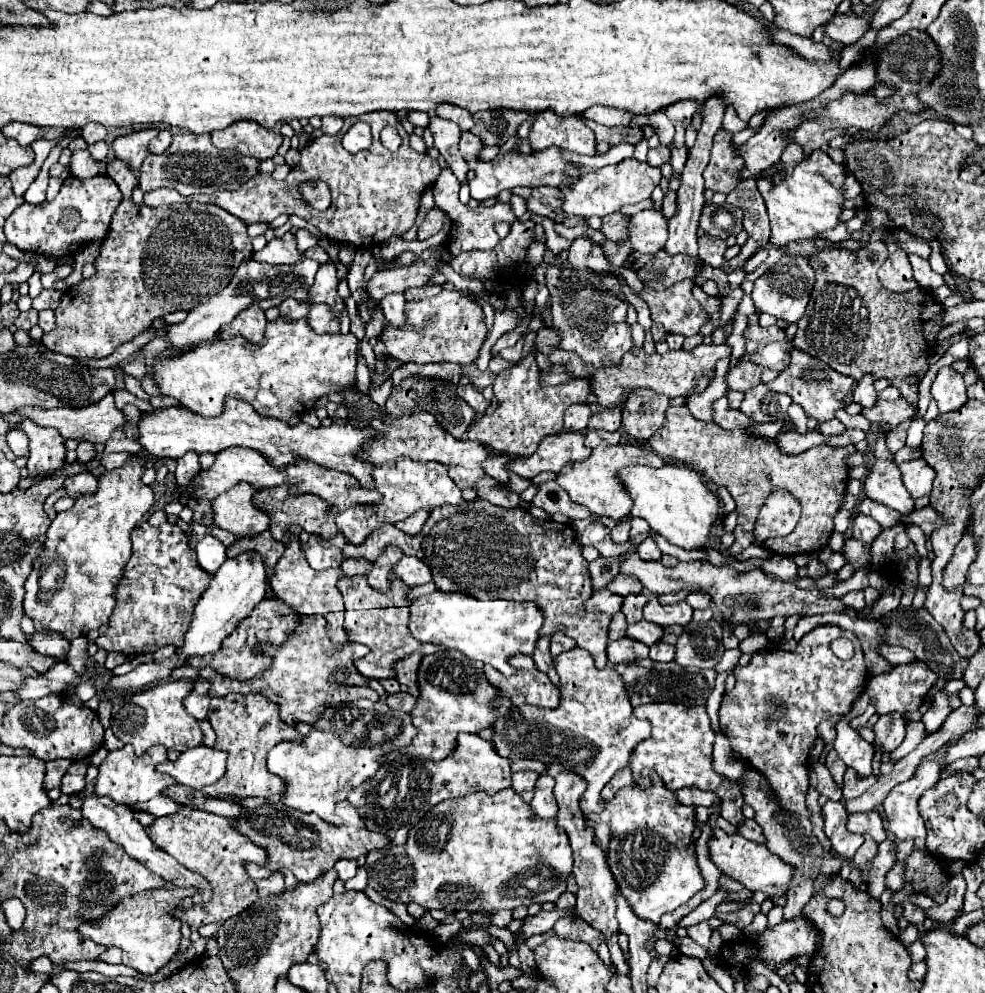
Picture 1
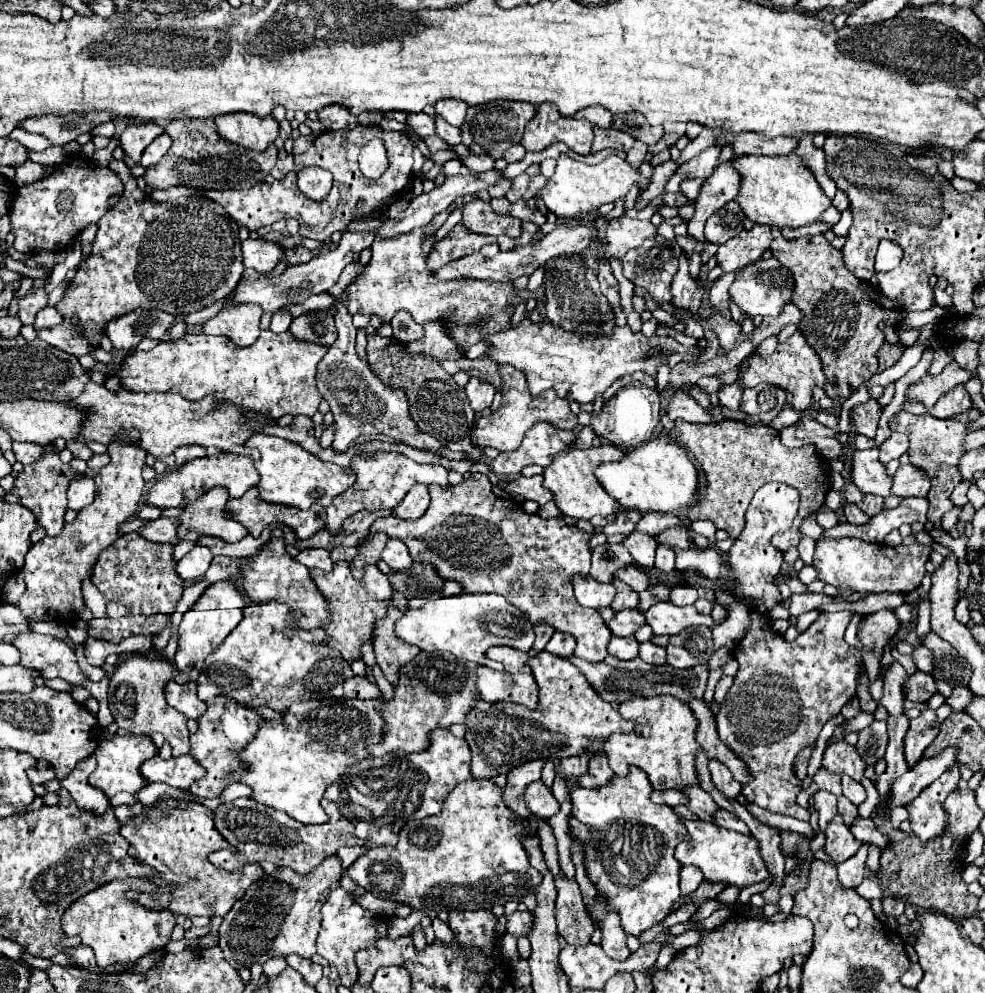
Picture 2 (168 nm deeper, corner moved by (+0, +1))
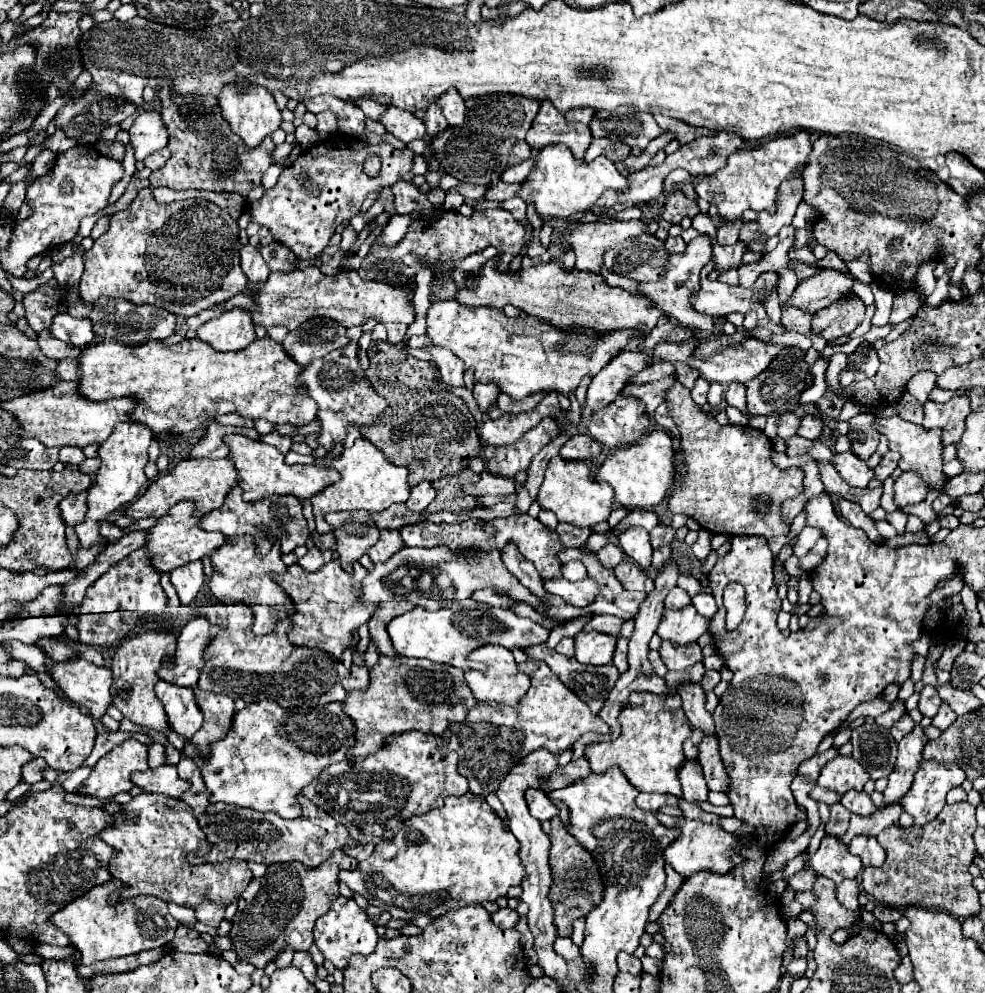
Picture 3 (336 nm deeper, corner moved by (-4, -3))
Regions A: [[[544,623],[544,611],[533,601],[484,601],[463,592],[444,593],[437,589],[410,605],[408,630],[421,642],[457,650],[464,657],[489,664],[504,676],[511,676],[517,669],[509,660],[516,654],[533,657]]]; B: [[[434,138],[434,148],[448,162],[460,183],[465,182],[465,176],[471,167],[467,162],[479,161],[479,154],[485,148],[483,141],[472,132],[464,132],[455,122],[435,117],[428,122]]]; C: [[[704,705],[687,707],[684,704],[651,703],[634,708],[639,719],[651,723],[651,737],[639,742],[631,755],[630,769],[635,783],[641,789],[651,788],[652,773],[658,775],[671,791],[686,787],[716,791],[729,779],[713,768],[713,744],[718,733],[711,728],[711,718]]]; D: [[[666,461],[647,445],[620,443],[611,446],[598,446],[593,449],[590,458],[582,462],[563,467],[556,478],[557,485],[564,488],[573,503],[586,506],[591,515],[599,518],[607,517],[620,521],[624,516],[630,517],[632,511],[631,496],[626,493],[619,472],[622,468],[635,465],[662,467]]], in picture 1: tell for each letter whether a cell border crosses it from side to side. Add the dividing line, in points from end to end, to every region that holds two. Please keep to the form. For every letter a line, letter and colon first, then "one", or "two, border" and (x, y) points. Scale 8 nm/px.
A: one
B: two, border (462, 131), (457, 146), (460, 155), (466, 162)
C: one
D: one

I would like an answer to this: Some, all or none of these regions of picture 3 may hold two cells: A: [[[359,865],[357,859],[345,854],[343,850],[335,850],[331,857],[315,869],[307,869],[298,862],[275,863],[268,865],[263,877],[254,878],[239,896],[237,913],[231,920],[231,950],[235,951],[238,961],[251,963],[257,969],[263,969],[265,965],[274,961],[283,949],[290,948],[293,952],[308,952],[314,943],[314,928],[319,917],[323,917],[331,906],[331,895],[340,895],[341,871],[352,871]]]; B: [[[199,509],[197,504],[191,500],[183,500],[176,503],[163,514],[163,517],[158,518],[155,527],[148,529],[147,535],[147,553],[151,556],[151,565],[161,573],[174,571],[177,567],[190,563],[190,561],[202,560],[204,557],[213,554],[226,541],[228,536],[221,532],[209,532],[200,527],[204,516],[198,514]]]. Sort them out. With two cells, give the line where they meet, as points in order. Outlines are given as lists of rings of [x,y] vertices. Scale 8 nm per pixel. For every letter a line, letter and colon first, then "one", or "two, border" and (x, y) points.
A: one
B: one

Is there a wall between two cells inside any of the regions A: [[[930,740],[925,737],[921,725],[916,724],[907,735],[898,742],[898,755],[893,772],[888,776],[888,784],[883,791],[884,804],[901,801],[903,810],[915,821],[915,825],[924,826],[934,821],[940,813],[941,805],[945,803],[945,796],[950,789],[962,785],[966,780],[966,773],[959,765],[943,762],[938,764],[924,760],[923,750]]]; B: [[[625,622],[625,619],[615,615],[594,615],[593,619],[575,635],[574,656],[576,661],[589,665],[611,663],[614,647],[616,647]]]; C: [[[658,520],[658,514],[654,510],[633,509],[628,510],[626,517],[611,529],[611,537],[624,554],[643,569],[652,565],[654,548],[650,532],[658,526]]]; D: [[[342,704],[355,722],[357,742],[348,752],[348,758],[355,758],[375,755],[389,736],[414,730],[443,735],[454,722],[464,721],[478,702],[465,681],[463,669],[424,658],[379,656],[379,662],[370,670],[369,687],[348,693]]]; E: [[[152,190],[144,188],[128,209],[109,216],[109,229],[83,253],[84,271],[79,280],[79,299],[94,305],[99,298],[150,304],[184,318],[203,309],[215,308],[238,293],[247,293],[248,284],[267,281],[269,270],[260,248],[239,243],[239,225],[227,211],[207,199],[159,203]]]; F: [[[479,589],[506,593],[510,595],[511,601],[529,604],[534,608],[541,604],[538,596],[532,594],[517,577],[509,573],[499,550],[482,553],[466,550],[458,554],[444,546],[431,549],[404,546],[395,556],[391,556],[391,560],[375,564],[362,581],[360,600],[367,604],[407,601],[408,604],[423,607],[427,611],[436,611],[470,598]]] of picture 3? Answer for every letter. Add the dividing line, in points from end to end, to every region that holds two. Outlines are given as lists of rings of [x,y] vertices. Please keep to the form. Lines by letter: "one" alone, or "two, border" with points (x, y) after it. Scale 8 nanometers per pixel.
A: two, border (923, 759), (914, 773), (910, 789), (900, 800)
B: two, border (581, 630), (596, 630), (611, 634), (617, 638)
C: two, border (649, 532), (641, 526), (630, 526), (617, 539)
D: one
E: two, border (242, 246), (239, 249), (239, 264), (250, 283)
F: one

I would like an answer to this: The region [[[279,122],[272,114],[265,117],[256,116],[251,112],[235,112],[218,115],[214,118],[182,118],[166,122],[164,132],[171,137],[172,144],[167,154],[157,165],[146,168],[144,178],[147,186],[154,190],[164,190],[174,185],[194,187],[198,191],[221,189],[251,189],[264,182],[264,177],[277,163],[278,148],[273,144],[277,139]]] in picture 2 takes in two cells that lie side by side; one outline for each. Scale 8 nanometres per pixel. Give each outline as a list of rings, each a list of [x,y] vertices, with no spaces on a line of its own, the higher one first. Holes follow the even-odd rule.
[[[251,112],[226,113],[214,117],[214,122],[223,140],[256,152],[268,149],[279,130],[279,122],[272,114],[259,117]]]
[[[214,118],[171,120],[166,122],[164,132],[171,137],[171,148],[157,165],[146,168],[144,173],[147,186],[154,190],[168,189],[174,185],[194,187],[200,192],[208,189],[251,189],[264,182],[264,177],[278,160],[278,148],[273,143],[265,151],[256,152],[223,140],[216,129]]]

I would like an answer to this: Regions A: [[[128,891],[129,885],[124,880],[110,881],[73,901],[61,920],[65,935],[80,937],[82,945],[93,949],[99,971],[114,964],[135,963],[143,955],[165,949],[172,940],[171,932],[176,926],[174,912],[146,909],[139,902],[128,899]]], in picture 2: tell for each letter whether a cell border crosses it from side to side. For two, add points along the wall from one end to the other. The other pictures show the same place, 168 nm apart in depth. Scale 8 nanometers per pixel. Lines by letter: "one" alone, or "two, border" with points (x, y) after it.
A: one

